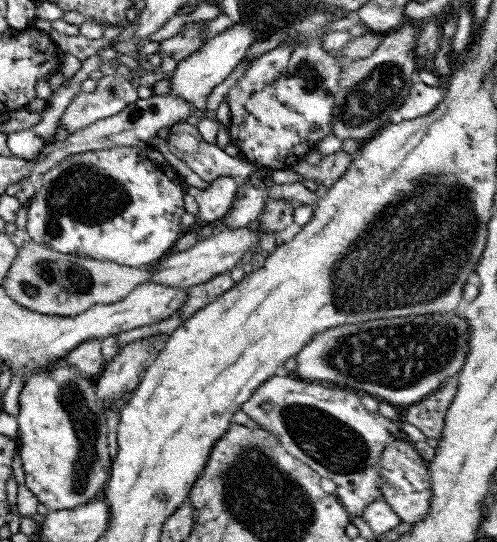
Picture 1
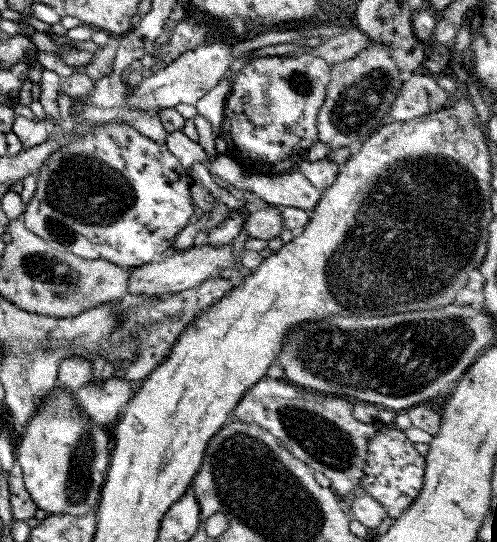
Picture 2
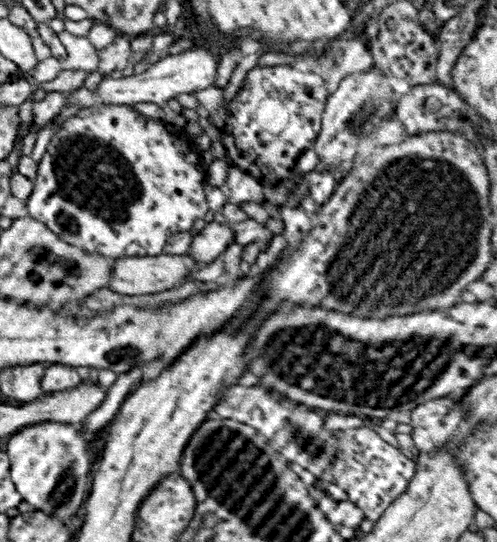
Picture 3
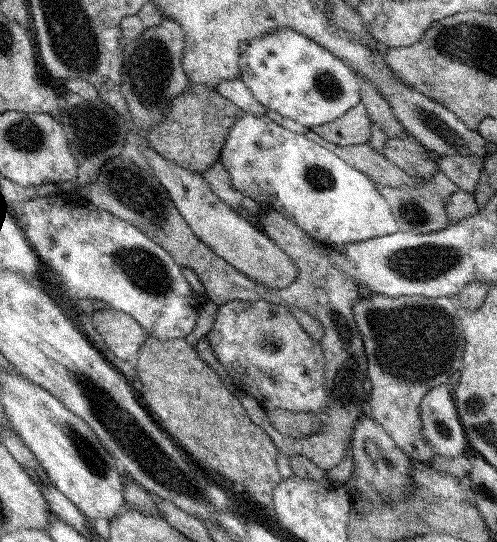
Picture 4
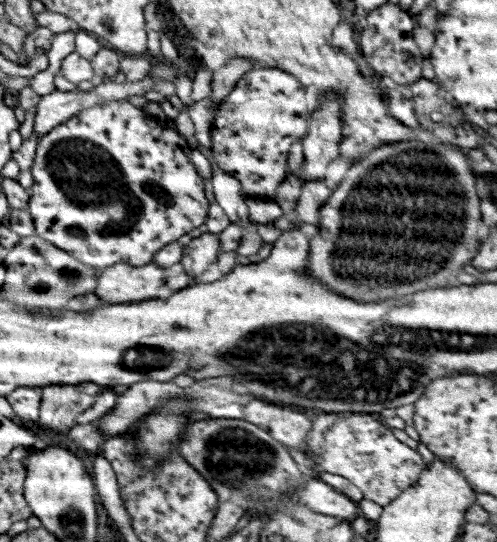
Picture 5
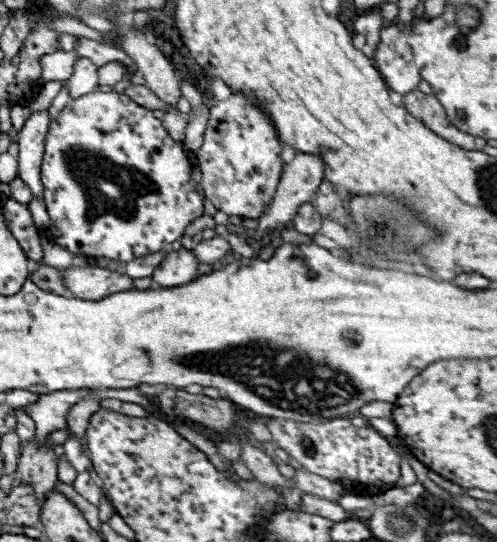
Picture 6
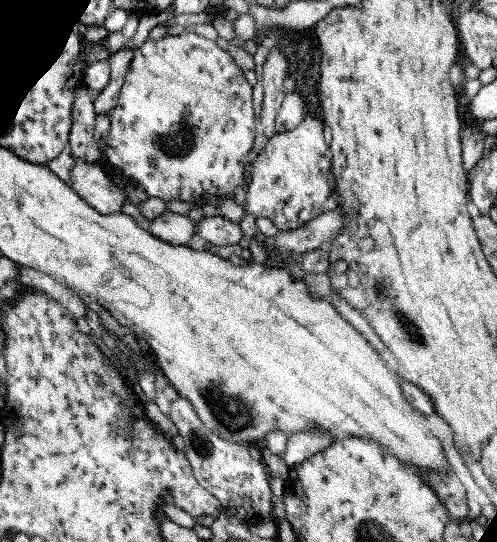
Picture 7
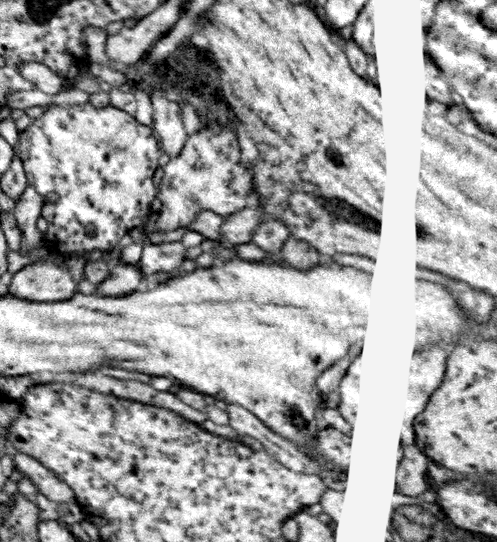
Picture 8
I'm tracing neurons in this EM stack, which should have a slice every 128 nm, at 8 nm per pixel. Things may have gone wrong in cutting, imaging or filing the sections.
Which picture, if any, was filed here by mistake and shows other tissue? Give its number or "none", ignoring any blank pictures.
4

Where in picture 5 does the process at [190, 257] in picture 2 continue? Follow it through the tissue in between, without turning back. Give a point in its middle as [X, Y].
[119, 284]

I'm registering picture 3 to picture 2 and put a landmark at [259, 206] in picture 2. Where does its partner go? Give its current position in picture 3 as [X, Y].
[263, 207]

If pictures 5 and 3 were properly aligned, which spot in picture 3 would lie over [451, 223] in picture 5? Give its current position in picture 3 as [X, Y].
[453, 234]

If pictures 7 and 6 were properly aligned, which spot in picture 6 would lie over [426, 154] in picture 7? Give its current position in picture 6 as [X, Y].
[337, 77]

